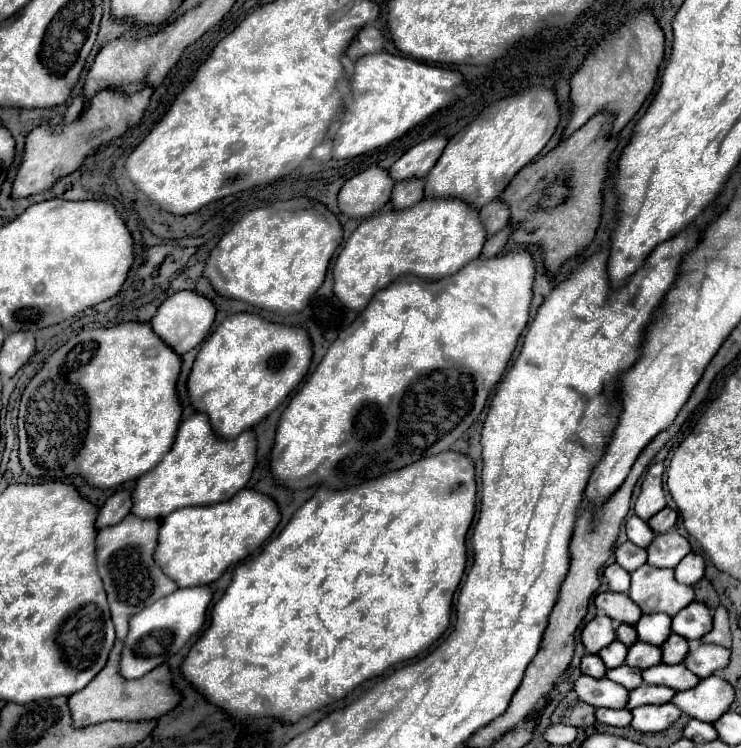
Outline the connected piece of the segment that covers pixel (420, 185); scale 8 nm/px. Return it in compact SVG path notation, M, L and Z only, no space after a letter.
M408 178L394 186L392 190L392 204L394 208L410 208L424 198L424 180Z

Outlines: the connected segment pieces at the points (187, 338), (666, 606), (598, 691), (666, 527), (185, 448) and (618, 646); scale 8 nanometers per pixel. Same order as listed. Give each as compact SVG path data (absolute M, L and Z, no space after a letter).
M182 290L182 292L172 294L170 298L166 298L160 304L160 308L158 308L156 316L150 320L150 324L152 324L154 332L174 348L176 354L184 354L206 338L206 334L210 332L210 326L214 324L214 318L216 318L216 306L212 300L208 300L206 296L202 296L194 290Z
M644 564L632 572L628 596L640 606L644 614L664 612L668 616L676 616L694 600L694 590L692 586L678 584L674 580L674 570L662 570Z
M580 676L574 684L574 690L578 698L594 708L626 708L628 704L628 690L608 678L590 678L590 676Z
M662 508L652 520L648 520L648 526L650 526L656 534L660 534L660 532L670 532L670 530L674 530L676 520L678 520L678 514L676 514L672 508Z
M192 414L180 424L176 442L164 460L148 474L140 476L132 494L132 514L140 518L164 518L186 506L208 506L232 498L242 490L256 466L256 434L244 430L234 440L216 436L206 414Z
M614 640L610 646L606 646L604 650L598 652L598 656L604 660L606 668L616 668L616 666L624 664L626 654L628 654L628 648L620 640Z

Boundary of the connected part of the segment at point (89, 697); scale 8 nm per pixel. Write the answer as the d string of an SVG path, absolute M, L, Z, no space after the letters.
M116 640L104 670L100 670L100 674L84 690L80 690L80 694L70 696L68 704L72 708L74 726L80 728L80 726L106 722L106 720L144 720L144 718L150 720L170 712L182 700L182 694L174 688L174 676L166 662L160 664L156 670L144 674L144 678L138 678L138 680L120 678L122 648L124 648L124 642Z

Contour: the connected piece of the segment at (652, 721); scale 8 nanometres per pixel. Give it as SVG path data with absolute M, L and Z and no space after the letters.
M672 702L662 706L640 706L632 710L634 718L630 726L638 732L664 732L680 718L680 714L682 712Z

